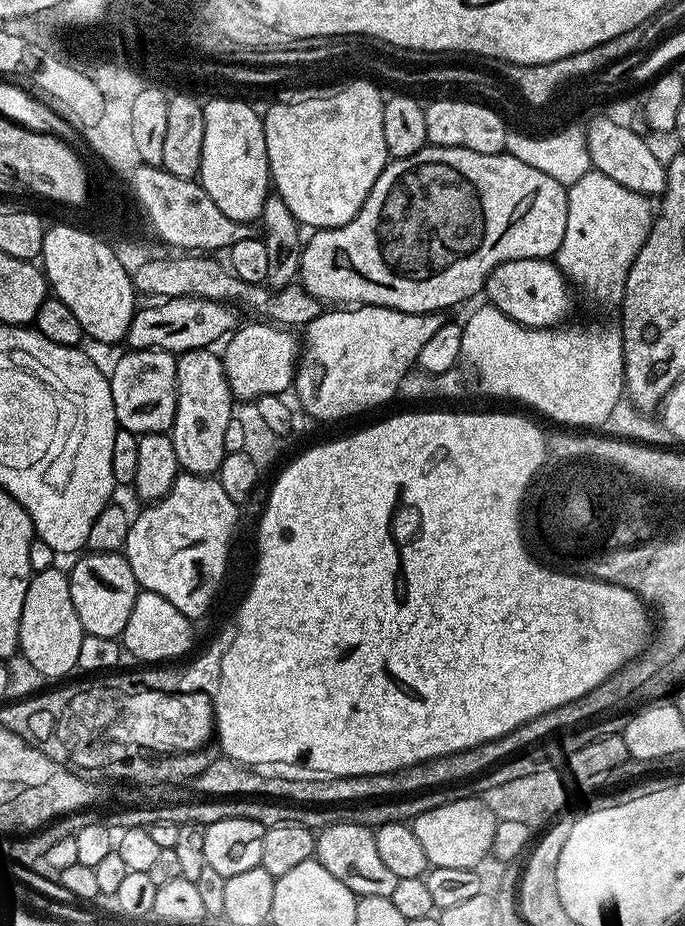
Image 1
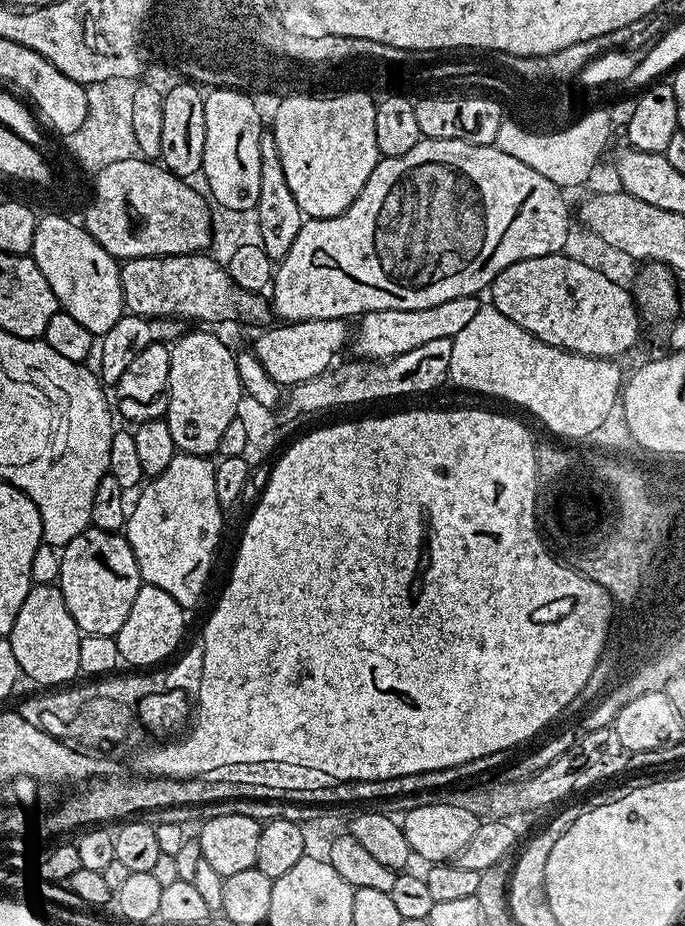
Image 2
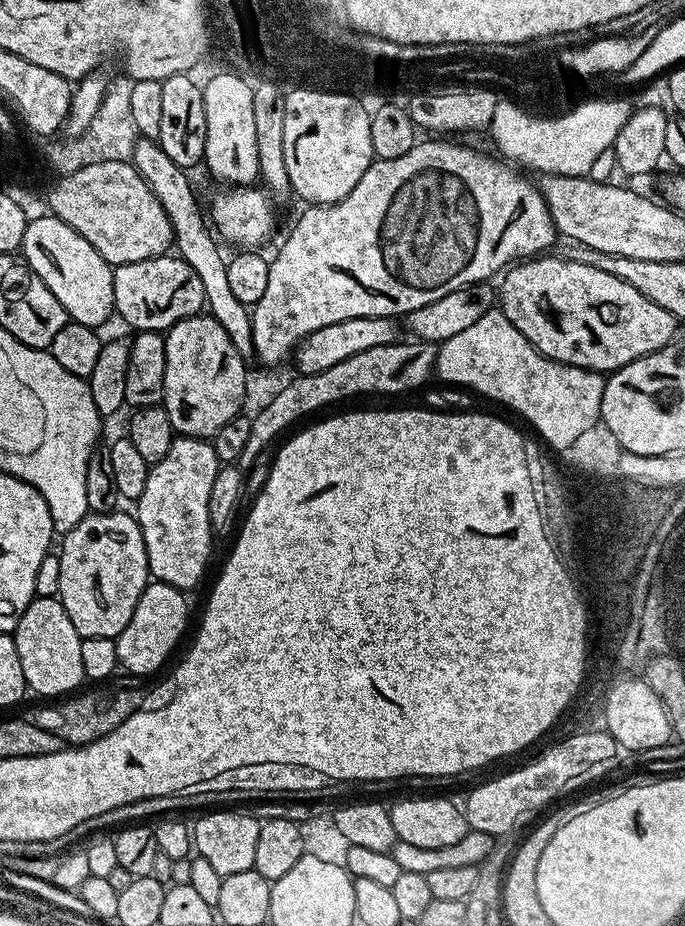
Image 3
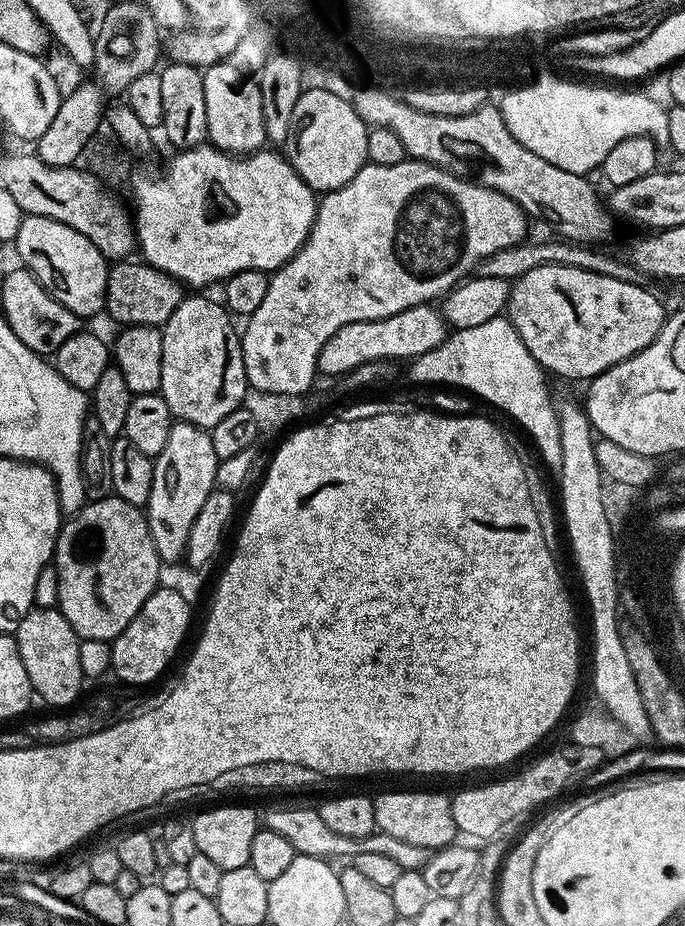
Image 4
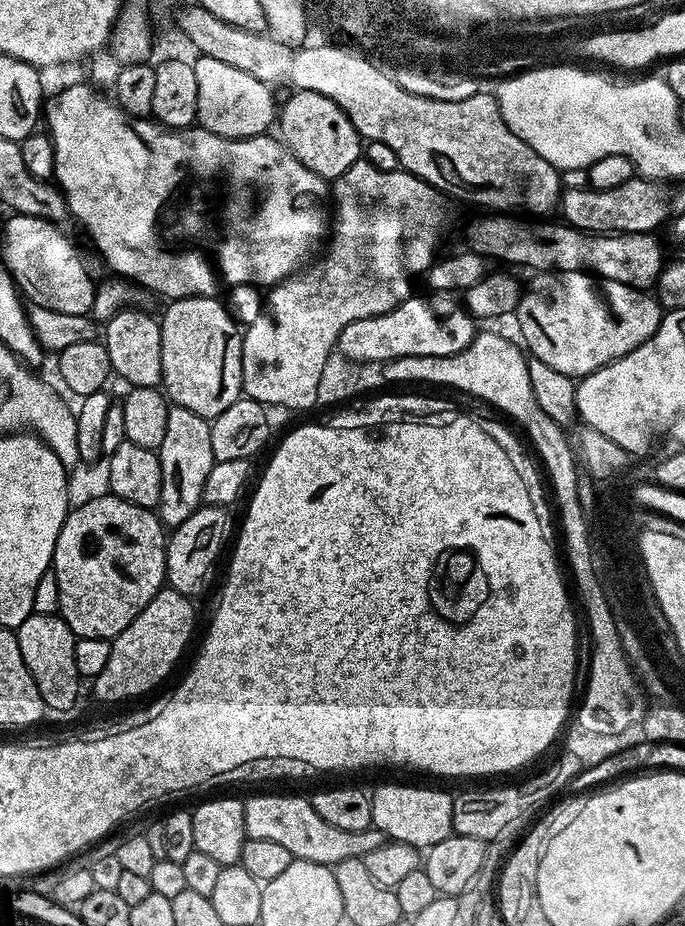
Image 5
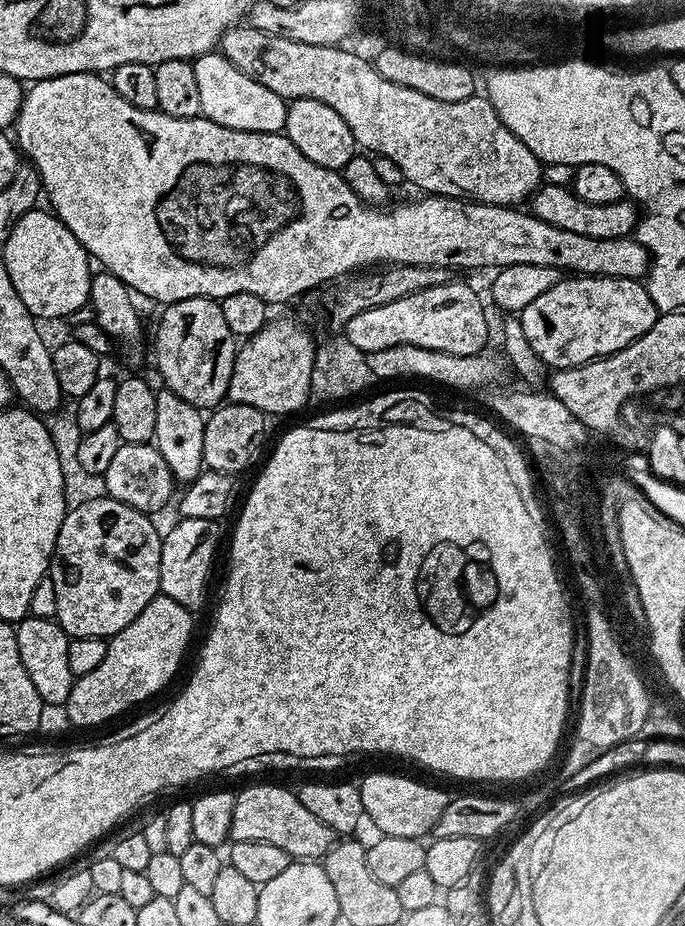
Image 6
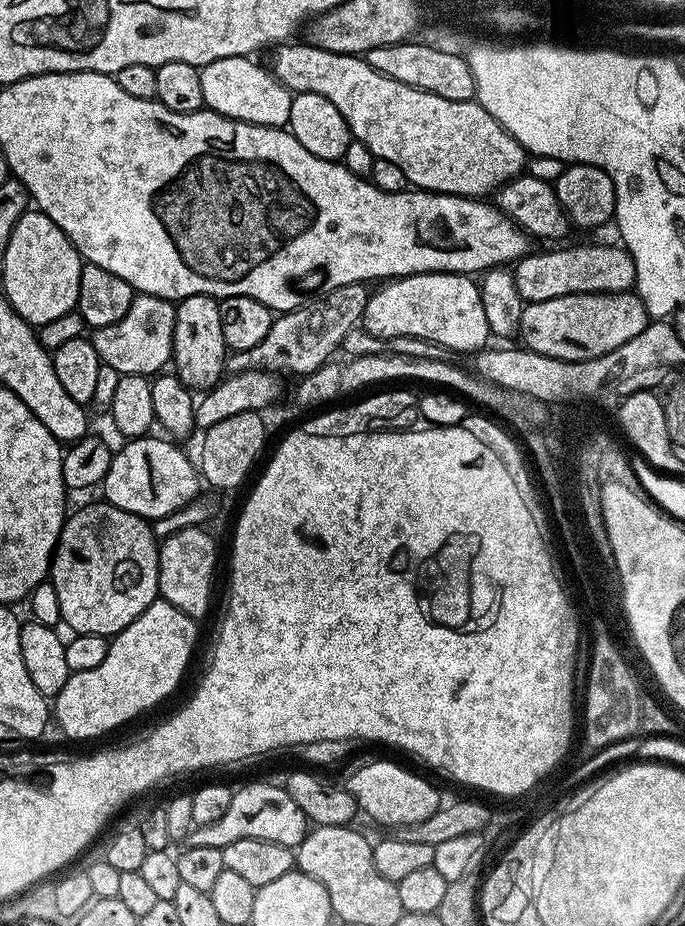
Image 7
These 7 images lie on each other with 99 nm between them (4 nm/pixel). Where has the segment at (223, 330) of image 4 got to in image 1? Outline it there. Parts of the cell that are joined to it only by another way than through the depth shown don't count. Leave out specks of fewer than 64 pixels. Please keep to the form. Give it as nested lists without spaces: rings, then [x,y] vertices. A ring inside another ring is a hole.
[[[199,348],[176,356],[176,413],[170,429],[181,469],[199,476],[219,473],[224,457],[226,426],[234,418],[234,397],[228,389],[224,362],[215,351]]]

